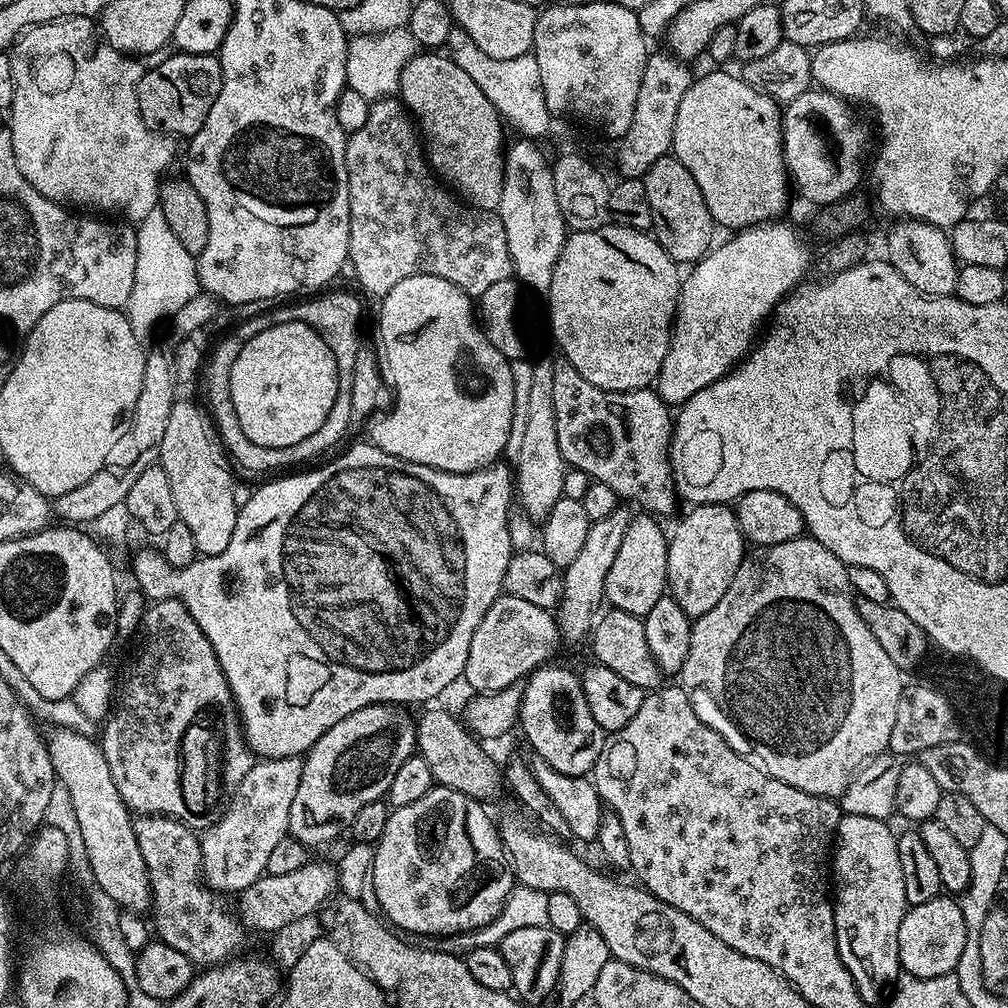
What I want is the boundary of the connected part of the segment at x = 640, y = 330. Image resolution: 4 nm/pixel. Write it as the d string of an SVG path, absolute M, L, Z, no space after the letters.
M606 222L601 228L572 232L565 239L562 250L558 254L558 262L554 266L554 274L550 278L550 286L546 293L546 299L548 299L548 328L552 331L552 336L556 339L561 354L564 355L561 357L570 366L574 366L574 370L578 370L578 374L582 374L582 378L586 378L586 382L590 382L590 386L598 386L598 390L633 392L639 388L655 385L662 370L662 362L666 358L668 343L672 340L672 325L676 318L681 279L682 272L676 261L670 258L670 254L666 254L666 250L662 250L662 246L656 241L656 237L648 232L639 232L619 222Z

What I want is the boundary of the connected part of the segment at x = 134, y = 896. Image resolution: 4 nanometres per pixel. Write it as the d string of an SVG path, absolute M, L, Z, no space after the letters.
M53 727L50 732L46 736L50 762L56 771L57 781L70 794L93 870L95 887L110 894L119 909L147 913L152 902L148 867L146 862L142 862L142 850L138 850L133 813L124 805L118 786L114 786L106 754L102 754L99 743L92 736L83 736L60 727Z

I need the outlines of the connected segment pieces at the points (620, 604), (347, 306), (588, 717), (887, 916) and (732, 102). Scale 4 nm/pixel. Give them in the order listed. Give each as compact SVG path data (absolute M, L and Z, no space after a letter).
M651 514L633 515L630 526L622 538L622 546L618 549L618 554L614 558L614 566L610 566L610 574L606 574L604 579L604 595L607 603L612 608L626 610L630 614L643 617L658 602L658 598L666 595L668 587L668 567L666 558L668 557L668 538L669 533L664 532L664 528L659 519Z
M340 290L329 291L328 294L332 300L326 300L322 294L316 294L313 300L304 300L301 304L296 302L285 303L288 312L280 312L280 320L288 322L288 316L300 316L298 322L306 322L312 320L310 327L316 324L314 330L320 328L317 334L324 332L324 336L328 336L326 346L332 344L331 348L336 348L334 353L334 362L338 362L338 398L334 398L334 406L330 410L332 415L332 424L328 424L328 428L320 428L316 432L316 440L312 440L312 448L324 449L324 444L328 444L328 440L332 440L332 436L336 436L336 428L340 428L340 424L344 424L344 420L351 420L351 388L354 386L354 362L357 361L358 352L362 345L360 339L360 300L356 296L351 296L348 292Z
M541 666L527 677L520 698L519 731L524 731L526 739L532 743L535 755L545 760L554 770L571 776L588 776L598 762L598 754L602 754L605 731L594 722L594 714L590 714L590 705L586 703L586 694L580 685L580 677L568 668L550 668Z
M862 814L841 815L834 837L834 851L830 856L830 884L834 889L832 913L838 954L846 970L850 970L858 994L869 1006L876 1006L880 995L882 1000L893 981L901 975L898 926L902 926L902 918L910 907L906 902L906 889L902 882L902 865L898 859L896 845L897 833L892 832L890 825L891 823L878 818L862 818Z
M716 70L720 72L708 72L705 76L697 75L693 79L692 85L682 94L682 102L678 106L678 118L674 118L674 138L672 139L671 155L676 157L690 174L694 174L694 182L698 182L698 190L702 190L702 198L706 198L706 210L710 210L713 225L728 230L739 230L742 228L752 228L755 224L766 224L776 222L788 208L788 188L790 192L790 177L788 167L784 161L784 147L782 146L782 108L777 101L771 100L764 92L758 91L754 86L750 86L739 75L731 76L728 70Z

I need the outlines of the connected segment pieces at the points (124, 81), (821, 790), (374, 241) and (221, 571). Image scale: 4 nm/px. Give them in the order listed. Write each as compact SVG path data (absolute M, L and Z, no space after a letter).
M91 16L62 18L54 22L39 24L37 28L30 28L12 45L10 55L12 69L14 70L14 86L16 87L14 102L10 109L10 115L12 115L10 131L12 133L12 145L14 146L14 158L18 162L18 168L22 170L22 174L26 178L26 182L30 182L30 186L34 186L34 190L38 190L38 194L50 198L55 204L61 206L71 206L76 210L87 210L92 214L121 212L124 215L121 217L128 222L139 222L142 218L146 218L146 214L150 214L150 210L157 208L160 203L160 186L162 177L165 175L165 173L163 174L164 167L172 160L174 140L173 137L163 132L152 132L146 126L146 122L142 122L142 114L138 110L136 87L145 74L145 65L140 65L143 63L139 59L110 47L107 40L104 39L97 21Z
M807 534L790 542L778 542L774 546L753 547L738 566L738 574L734 574L734 582L730 582L730 590L722 594L718 606L695 617L690 634L690 654L686 654L686 662L678 673L679 679L684 679L682 684L685 689L701 688L740 727L741 734L752 743L752 748L756 751L755 759L768 775L778 778L778 782L786 782L786 786L794 786L794 790L806 790L806 794L829 798L842 795L848 779L860 765L879 752L888 751L894 714L898 714L898 698L906 687L905 681L900 681L901 668L890 662L886 650L882 650L878 638L870 634L870 626L866 626L866 622L862 622L858 614L857 597L848 581L848 570L849 565L842 563L833 552L826 550L826 546L822 546L822 542L813 540Z
M383 98L370 103L370 114L366 114L366 122L361 129L354 130L347 137L346 146L346 174L348 175L348 189L350 190L350 242L348 243L348 264L350 272L356 275L356 280L375 298L382 298L402 278L411 276L437 276L446 278L446 282L454 282L454 286L461 288L467 296L478 298L495 286L497 282L513 279L514 269L510 258L510 246L506 246L506 230L502 230L502 222L496 212L483 212L480 208L471 207L461 202L437 177L434 175L422 147L421 137L413 121L412 113L404 107L399 98Z
M370 442L363 443L354 445L337 460L313 472L304 472L301 476L284 474L281 480L272 480L261 488L257 487L246 506L238 509L234 535L222 554L200 556L185 568L172 568L170 562L166 562L163 551L156 549L155 552L152 548L142 549L132 560L136 584L149 601L180 600L186 610L190 610L190 618L202 626L202 634L210 638L210 646L214 646L222 674L226 674L226 682L236 700L245 741L257 757L266 760L303 757L314 742L318 742L318 738L322 738L322 734L334 726L334 722L342 722L342 718L354 714L354 710L362 706L413 706L435 701L432 700L435 696L442 695L456 679L459 681L463 677L474 630L478 629L491 604L502 595L506 568L514 553L512 532L508 529L508 507L514 504L513 469L489 466L479 468L477 472L454 474L394 458Z

